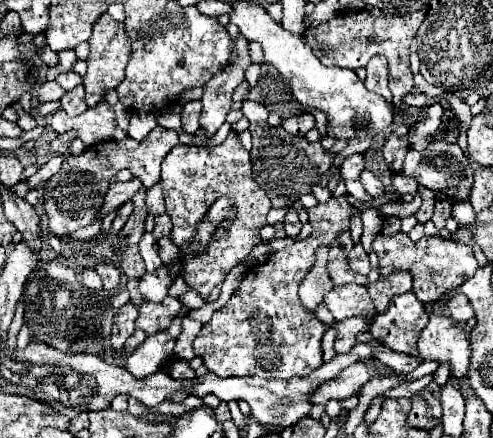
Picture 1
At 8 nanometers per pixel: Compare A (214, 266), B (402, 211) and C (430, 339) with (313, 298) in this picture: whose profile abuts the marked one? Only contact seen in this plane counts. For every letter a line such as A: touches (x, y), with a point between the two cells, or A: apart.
A: apart
B: apart
C: apart

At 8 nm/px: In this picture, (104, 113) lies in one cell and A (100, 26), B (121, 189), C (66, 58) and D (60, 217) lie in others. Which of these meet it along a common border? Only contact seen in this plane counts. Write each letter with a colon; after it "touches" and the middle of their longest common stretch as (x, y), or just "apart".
A: touches (96, 104)
B: apart
C: apart
D: touches (100, 142)

